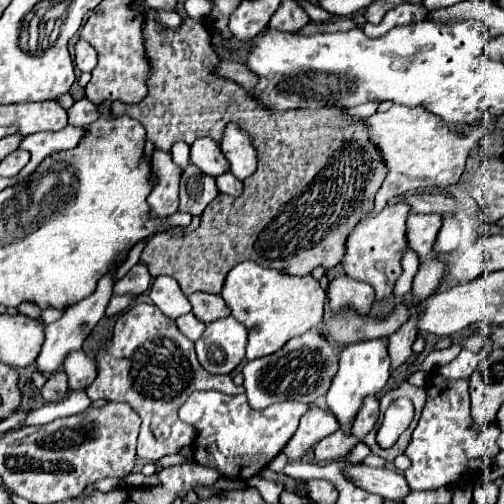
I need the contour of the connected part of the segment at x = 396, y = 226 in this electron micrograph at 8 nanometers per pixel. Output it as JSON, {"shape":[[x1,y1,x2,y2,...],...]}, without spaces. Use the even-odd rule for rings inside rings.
{"shape":[[399,202,395,206,387,206,381,214,375,218,365,218,355,226,355,230,347,238,347,252,345,252,345,272,347,276,367,282,375,290,377,300,385,300,393,294,395,282,399,274,403,272,401,258,409,248,407,242,407,216,411,214,411,208,405,202]]}

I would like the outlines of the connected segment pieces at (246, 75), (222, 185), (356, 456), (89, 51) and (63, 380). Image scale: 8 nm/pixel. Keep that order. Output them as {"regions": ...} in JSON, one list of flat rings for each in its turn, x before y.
{"regions":[[[221,62,219,68,217,68,217,74,225,76,225,78,231,78,235,82,239,82,251,96,255,94,255,86,257,86,257,78,251,74,251,70,245,66,245,64,239,64,239,62]],[[225,172,225,174,217,176,217,188,219,188,219,192,223,192,223,194,239,196,239,194,243,192,243,182,237,180,231,172]],[[359,442,352,450,350,450,345,456,342,456,341,458,336,458,335,460,328,460,323,462,315,462,313,460,312,463,319,466,325,466,331,464,331,462,339,461,342,459,351,460,351,462,353,463,360,463,363,462,364,458,367,457,370,453,370,448,363,442]],[[79,40,75,46,75,64,81,72,91,72,97,64,97,52,85,40]],[[63,370,55,372,47,380,47,384,43,386,43,390,41,390,45,402,59,402,59,400,63,400,67,396,67,392,69,392,69,386,67,386,67,376,63,374]]]}

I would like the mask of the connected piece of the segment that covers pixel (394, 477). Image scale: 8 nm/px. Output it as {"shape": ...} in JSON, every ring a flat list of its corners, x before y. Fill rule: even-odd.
{"shape":[[365,464,351,466,347,470,347,478,351,478,355,486,361,486,363,490,369,490,371,494,379,494,381,498,393,502,401,502,411,492,405,476,389,468,369,468]]}

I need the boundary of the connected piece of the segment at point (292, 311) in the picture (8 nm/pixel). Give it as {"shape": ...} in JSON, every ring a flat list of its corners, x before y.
{"shape":[[245,260,229,270,221,298,231,308,231,314,249,332,247,360,255,360,279,350,287,340,307,332,323,322,325,290,313,276,291,276,283,270,261,268,257,262]]}

